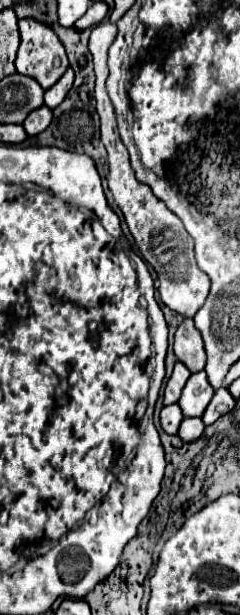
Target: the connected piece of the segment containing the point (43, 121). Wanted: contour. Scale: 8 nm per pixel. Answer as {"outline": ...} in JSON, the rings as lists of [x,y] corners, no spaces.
{"outline":[[[42,105],[40,109],[32,111],[32,113],[26,117],[24,129],[26,129],[26,133],[32,137],[32,135],[42,133],[42,131],[50,125],[50,121],[52,121],[52,111],[50,111],[46,105]]]}

